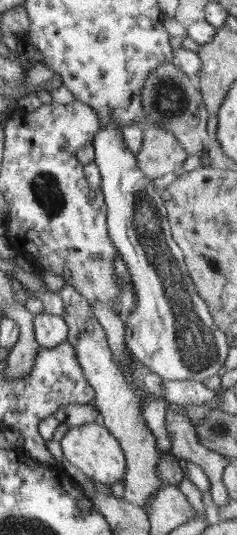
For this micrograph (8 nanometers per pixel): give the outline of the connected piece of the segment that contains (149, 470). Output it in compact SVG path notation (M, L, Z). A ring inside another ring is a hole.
M65 285L58 292L64 302L62 317L68 326L67 340L75 347L77 360L82 366L82 373L95 391L93 401L96 409L103 415L102 424L116 437L127 461L123 498L145 509L147 499L164 486L157 476L157 463L164 451L157 447L155 435L147 426L147 421L141 413L139 398L127 384L121 369L113 359L107 333L94 315L92 305L75 290L74 286Z

